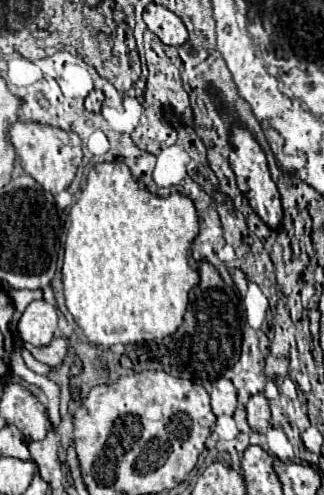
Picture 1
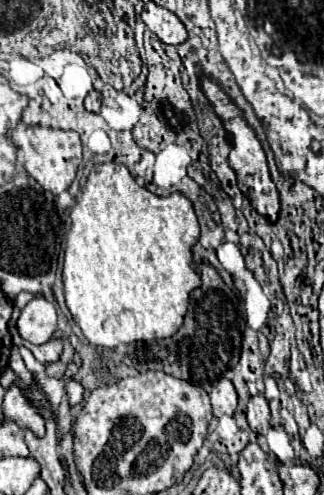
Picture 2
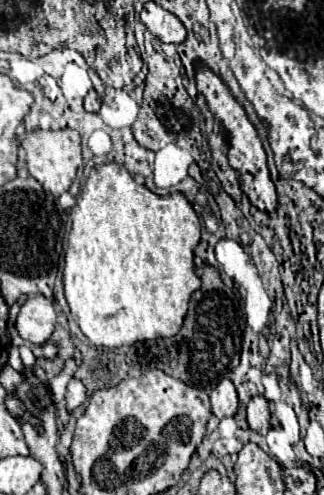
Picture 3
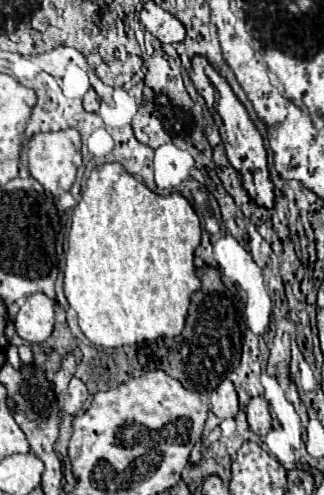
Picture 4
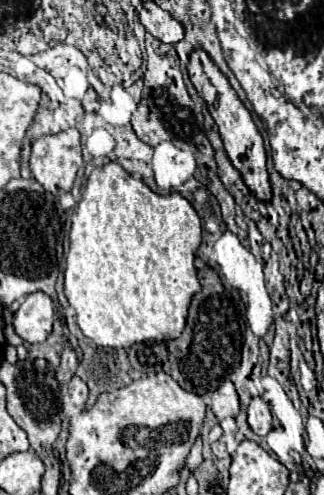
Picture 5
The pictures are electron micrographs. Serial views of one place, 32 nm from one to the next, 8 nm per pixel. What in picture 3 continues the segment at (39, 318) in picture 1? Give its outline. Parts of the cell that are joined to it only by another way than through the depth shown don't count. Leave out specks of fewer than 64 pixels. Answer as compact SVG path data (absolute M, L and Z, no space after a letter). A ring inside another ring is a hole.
M34 294L20 306L16 330L24 340L38 346L44 344L54 332L54 324L56 324L54 302L48 300L44 294Z

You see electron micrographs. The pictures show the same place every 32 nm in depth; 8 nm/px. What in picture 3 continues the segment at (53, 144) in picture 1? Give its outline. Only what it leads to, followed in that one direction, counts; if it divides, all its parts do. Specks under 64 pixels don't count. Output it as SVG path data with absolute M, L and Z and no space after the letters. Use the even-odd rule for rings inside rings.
M20 130L18 138L22 140L22 148L26 152L26 164L30 176L34 176L44 190L52 192L54 196L60 196L62 192L68 192L76 178L76 170L82 164L82 152L80 152L80 134L76 130L34 130L26 132Z

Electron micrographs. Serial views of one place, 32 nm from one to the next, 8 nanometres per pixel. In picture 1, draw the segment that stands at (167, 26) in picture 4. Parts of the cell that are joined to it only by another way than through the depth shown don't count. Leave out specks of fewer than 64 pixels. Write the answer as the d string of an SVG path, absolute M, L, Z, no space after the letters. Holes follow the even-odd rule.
M150 2L144 8L142 20L146 22L148 30L154 32L168 46L182 46L188 40L188 32L186 32L186 26L182 24L182 20L164 6Z

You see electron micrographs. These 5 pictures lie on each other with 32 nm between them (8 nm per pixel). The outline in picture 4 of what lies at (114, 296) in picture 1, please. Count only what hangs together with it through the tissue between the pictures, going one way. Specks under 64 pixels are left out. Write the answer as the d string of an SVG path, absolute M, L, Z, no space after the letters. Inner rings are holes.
M116 162L94 168L86 180L80 202L72 210L70 248L66 252L64 270L64 294L70 308L78 314L78 326L84 336L102 348L120 348L178 336L184 328L190 296L200 290L194 268L194 250L200 244L200 232L200 220L182 194L154 194Z

